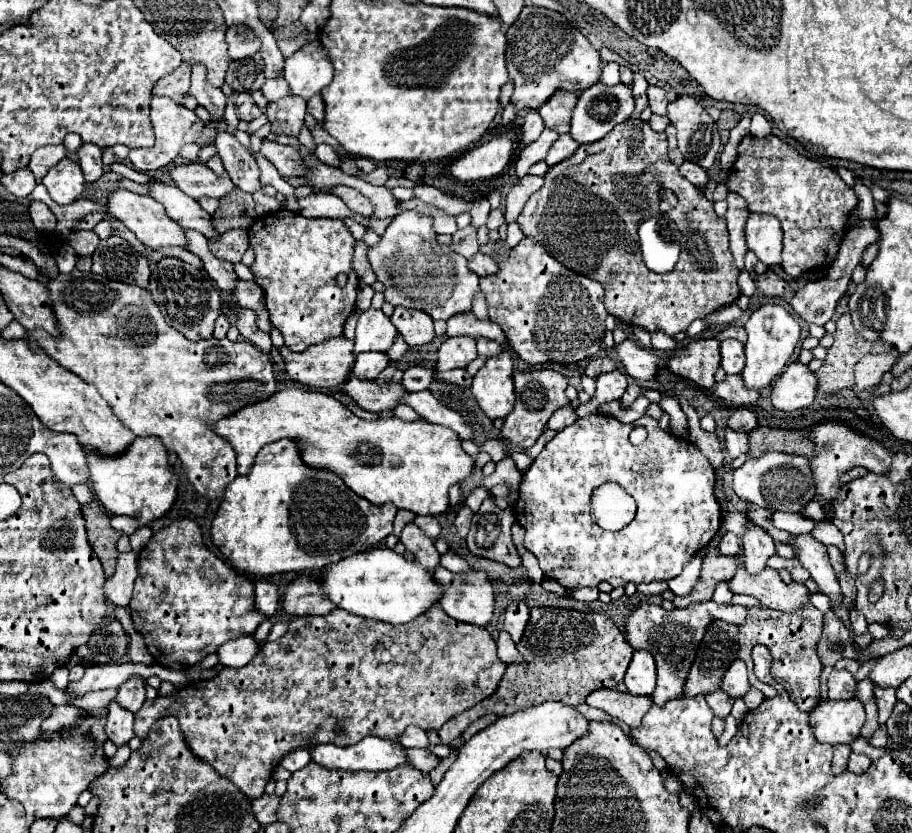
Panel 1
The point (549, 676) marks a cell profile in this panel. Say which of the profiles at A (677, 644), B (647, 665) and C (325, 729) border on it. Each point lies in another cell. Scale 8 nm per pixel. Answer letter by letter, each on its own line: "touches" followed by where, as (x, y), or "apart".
A: touches (628, 641)
B: touches (628, 665)
C: touches (476, 703)

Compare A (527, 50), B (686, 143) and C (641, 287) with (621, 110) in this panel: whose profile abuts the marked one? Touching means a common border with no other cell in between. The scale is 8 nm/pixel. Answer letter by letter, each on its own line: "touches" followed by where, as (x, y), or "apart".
A: touches (590, 87)
B: apart
C: touches (611, 130)

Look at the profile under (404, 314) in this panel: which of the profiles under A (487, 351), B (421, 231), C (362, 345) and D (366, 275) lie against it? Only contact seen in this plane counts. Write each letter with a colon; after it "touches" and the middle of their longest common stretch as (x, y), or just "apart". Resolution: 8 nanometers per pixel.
A: apart
B: touches (417, 309)
C: touches (394, 325)
D: apart

